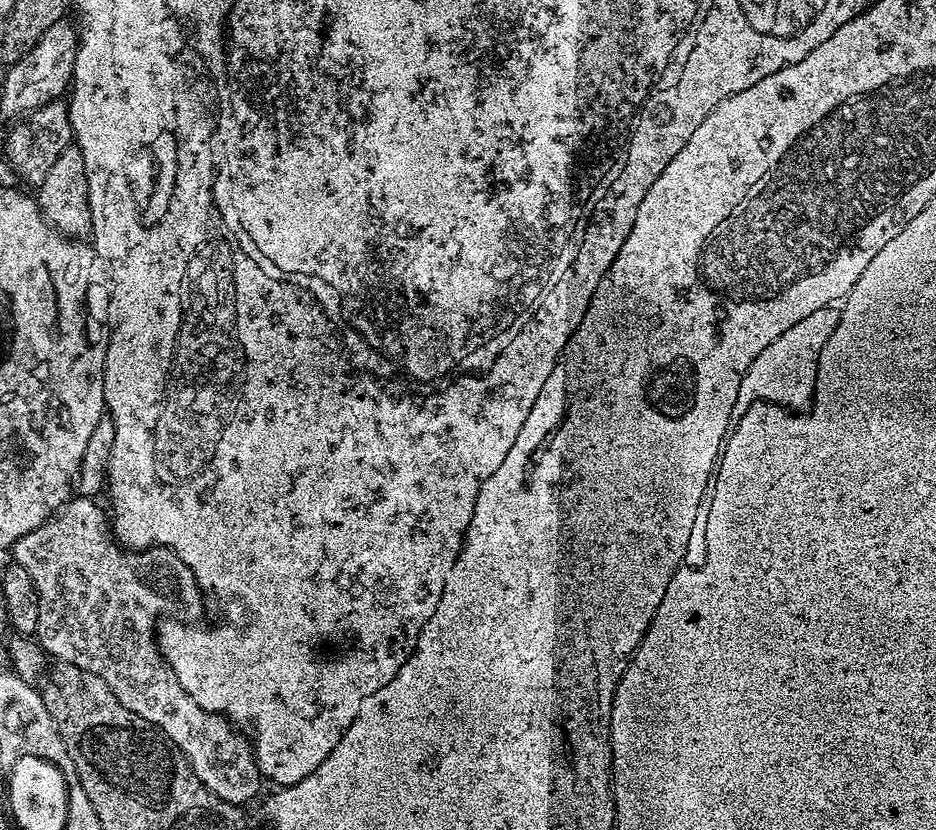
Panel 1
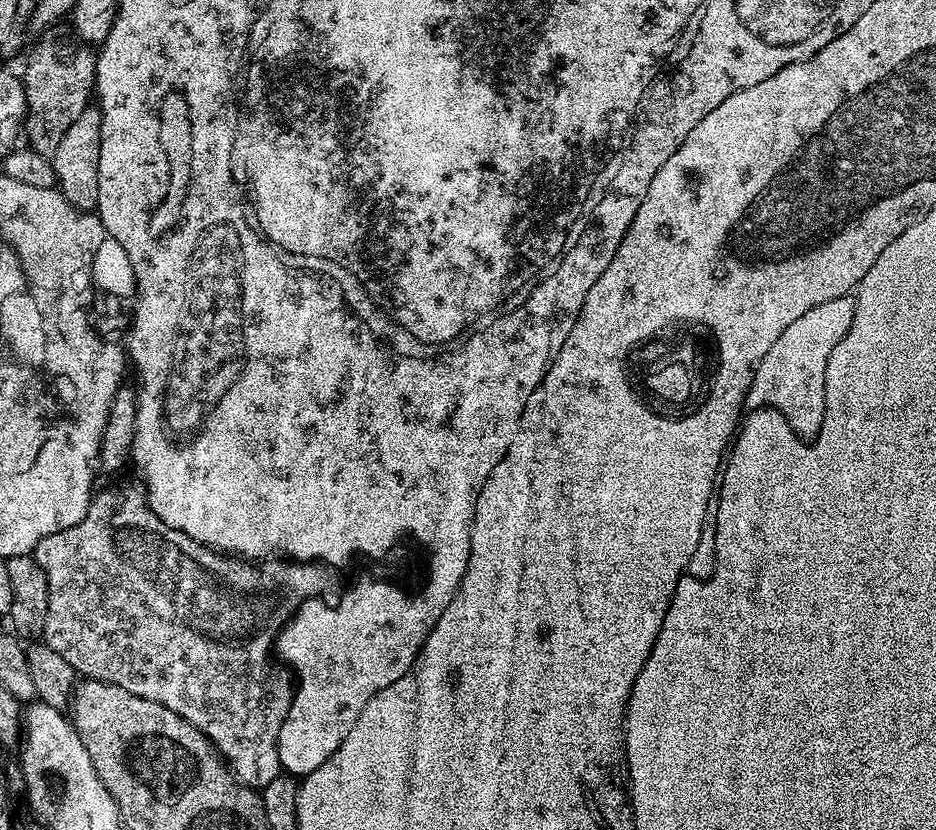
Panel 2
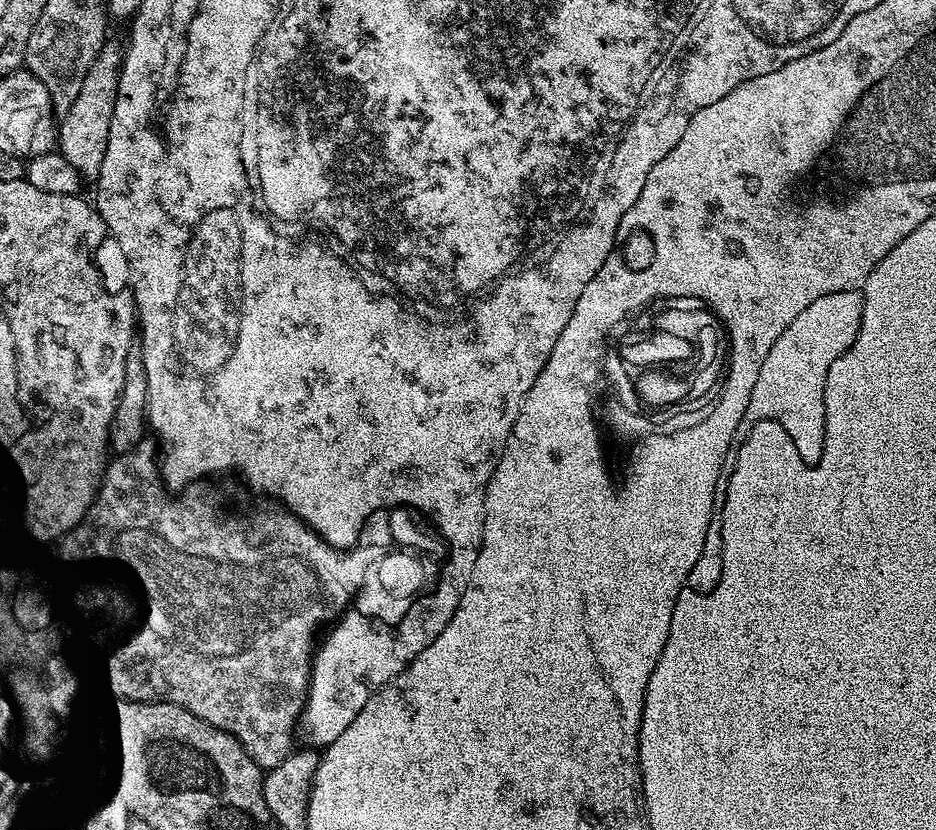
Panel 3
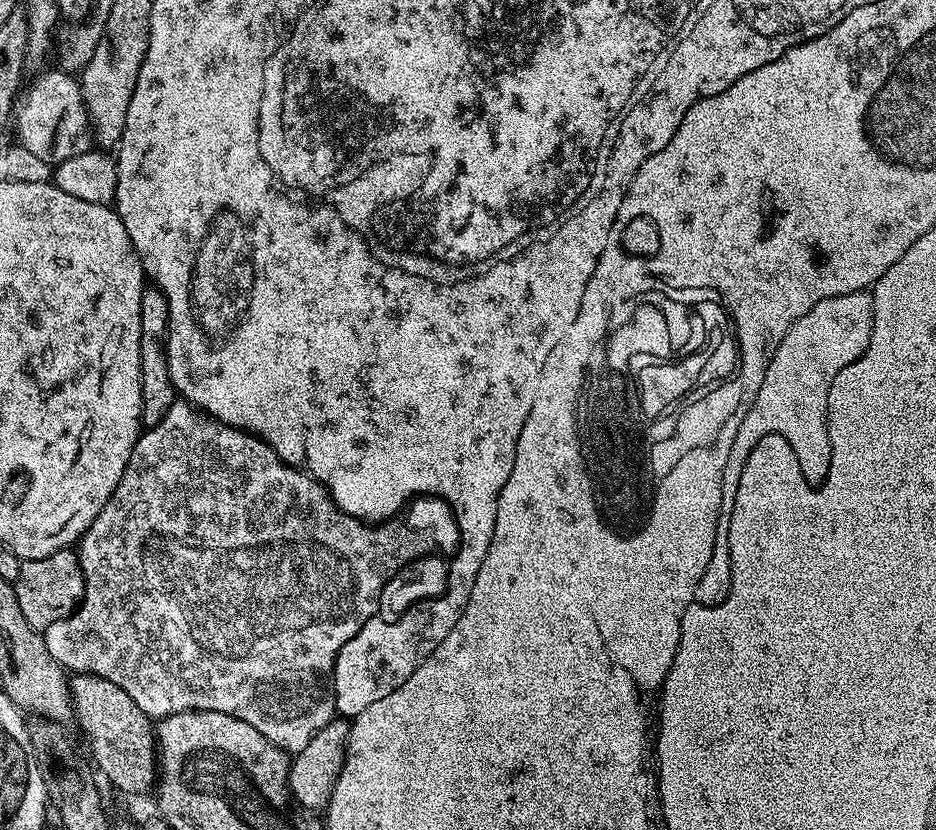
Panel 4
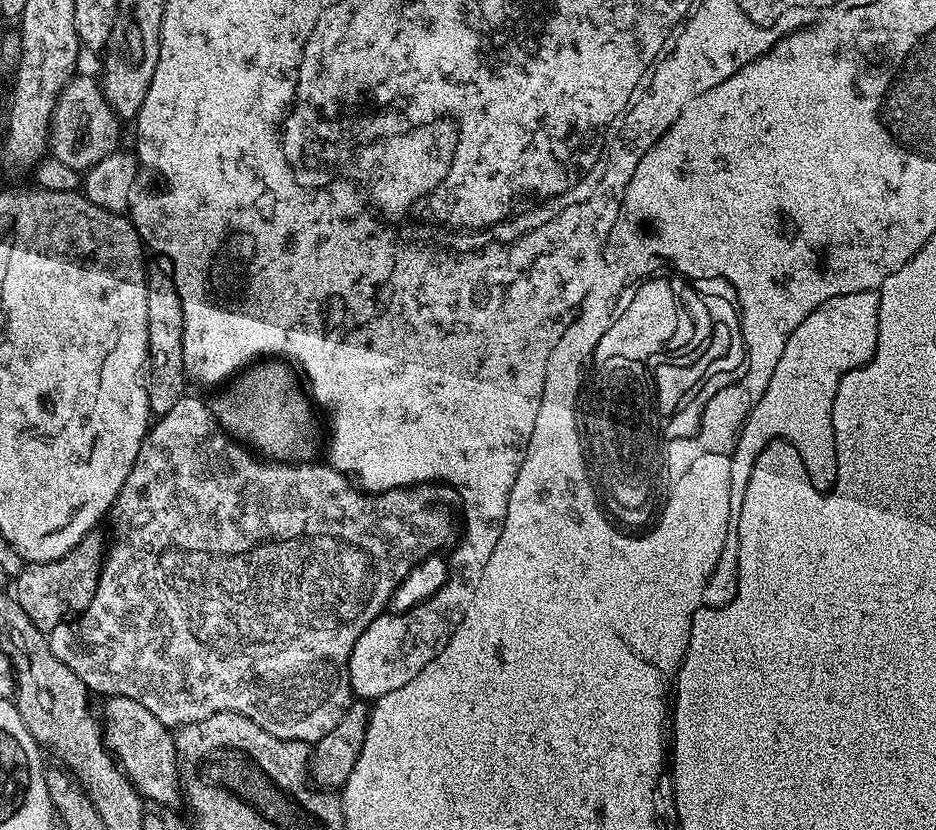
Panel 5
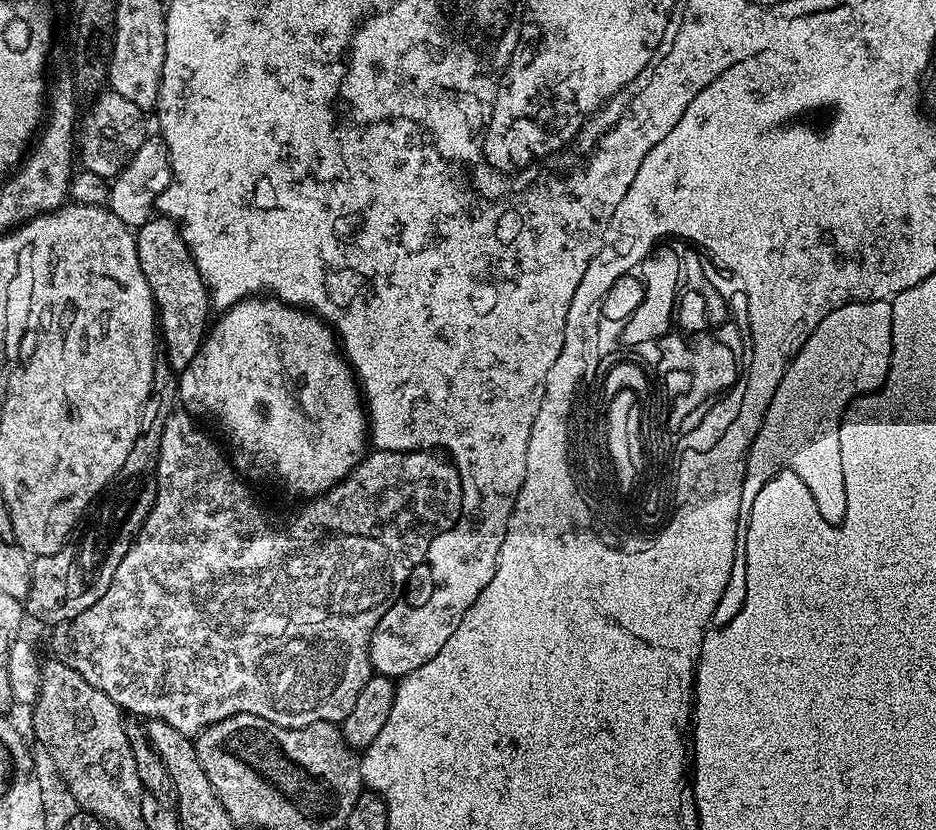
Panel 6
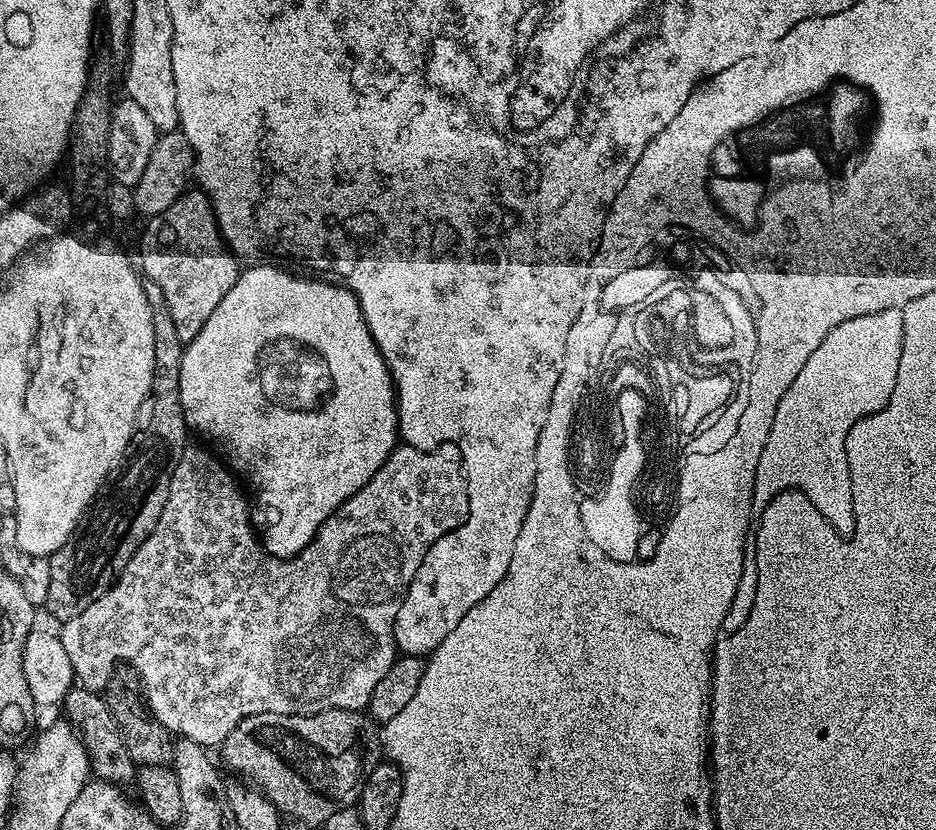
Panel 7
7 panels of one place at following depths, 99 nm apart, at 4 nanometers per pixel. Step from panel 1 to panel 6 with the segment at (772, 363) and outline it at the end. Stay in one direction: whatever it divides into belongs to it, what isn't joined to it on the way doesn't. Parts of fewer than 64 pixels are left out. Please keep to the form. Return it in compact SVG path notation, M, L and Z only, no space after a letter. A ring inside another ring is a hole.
M855 300L853 304L842 304L834 309L806 338L806 342L788 362L788 369L770 398L770 406L762 418L762 424L770 428L786 426L790 430L808 430L830 434L836 428L842 428L842 418L848 405L858 396L876 392L884 384L890 366L892 353L892 301L891 300Z

